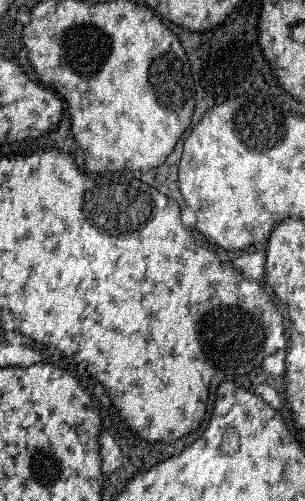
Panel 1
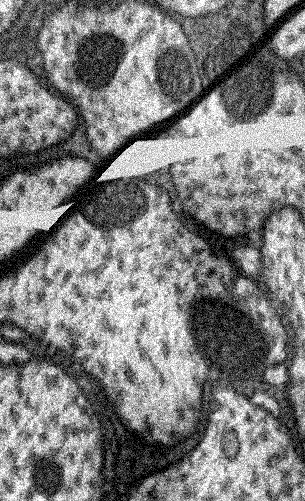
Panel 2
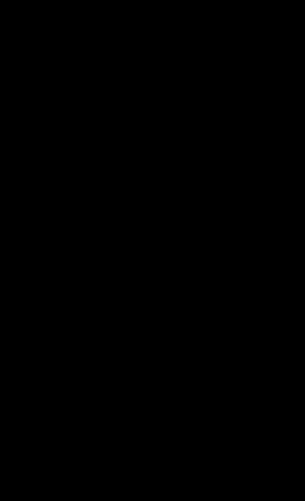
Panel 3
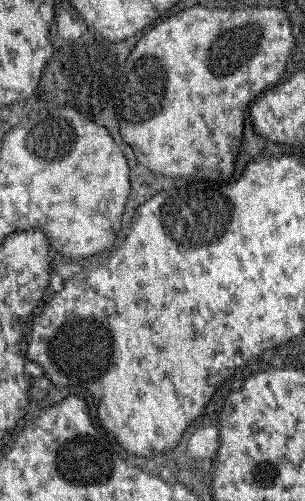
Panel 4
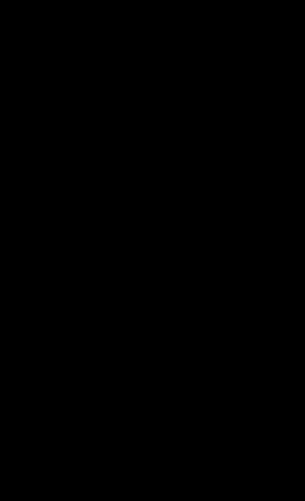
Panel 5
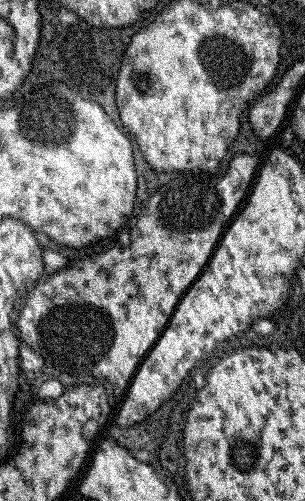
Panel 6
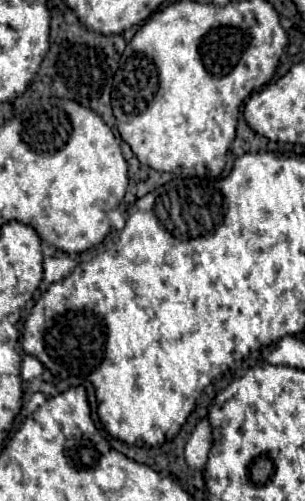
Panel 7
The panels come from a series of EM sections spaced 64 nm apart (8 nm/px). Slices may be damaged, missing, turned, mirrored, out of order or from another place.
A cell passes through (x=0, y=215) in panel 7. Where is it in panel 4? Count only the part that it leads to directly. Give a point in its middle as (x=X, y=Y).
(x=58, y=173)

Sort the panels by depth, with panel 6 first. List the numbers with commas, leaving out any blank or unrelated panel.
6, 2, 1, 7, 4

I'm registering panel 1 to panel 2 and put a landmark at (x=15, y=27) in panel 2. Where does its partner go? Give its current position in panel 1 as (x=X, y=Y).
(x=6, y=20)

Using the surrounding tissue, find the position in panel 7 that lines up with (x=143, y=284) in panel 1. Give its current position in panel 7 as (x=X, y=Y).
(x=161, y=284)

